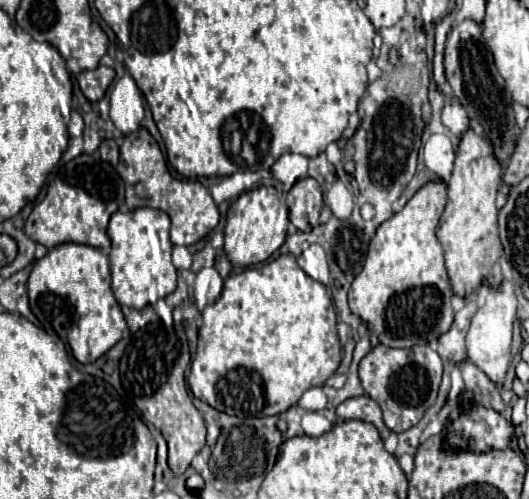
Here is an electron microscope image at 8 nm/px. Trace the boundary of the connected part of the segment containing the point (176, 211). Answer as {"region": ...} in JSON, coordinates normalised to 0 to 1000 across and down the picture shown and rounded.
{"region":[[[263,257],[263,261],[255,261],[251,269],[240,269],[240,273],[233,277],[229,313],[225,313],[225,329],[221,329],[221,349],[229,353],[229,361],[233,361],[233,369],[236,369],[236,409],[240,409],[244,421],[267,417],[270,405],[278,405],[278,401],[270,401],[270,393],[274,393],[274,397],[285,393],[289,413],[293,413],[293,417],[304,417],[308,425],[319,429],[319,437],[323,437],[323,485],[327,485],[327,489],[342,489],[342,493],[369,489],[369,485],[380,481],[388,469],[395,469],[395,461],[403,461],[403,457],[410,453],[410,445],[414,445],[414,421],[410,421],[410,409],[403,405],[395,381],[391,381],[384,369],[376,369],[372,361],[342,363],[327,357],[327,353],[319,349],[316,321],[308,317],[297,281],[293,281],[274,257]]]}

